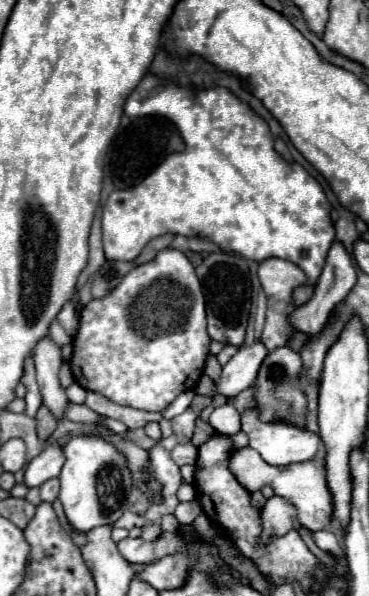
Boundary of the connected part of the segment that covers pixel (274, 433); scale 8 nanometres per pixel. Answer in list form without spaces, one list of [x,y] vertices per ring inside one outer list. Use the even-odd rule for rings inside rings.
[[[249,409],[247,413],[241,415],[241,429],[249,435],[249,447],[253,447],[255,451],[259,451],[259,455],[269,463],[269,465],[289,465],[289,463],[299,463],[299,461],[309,461],[317,455],[321,439],[307,431],[307,429],[299,429],[293,425],[285,425],[285,423],[261,423],[257,419],[257,411]]]

